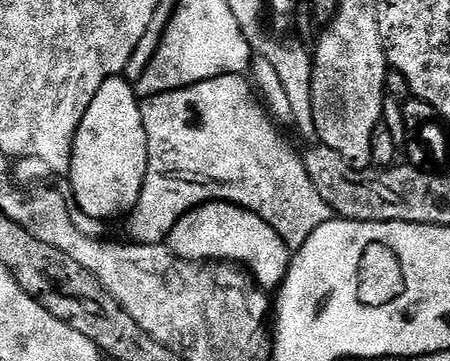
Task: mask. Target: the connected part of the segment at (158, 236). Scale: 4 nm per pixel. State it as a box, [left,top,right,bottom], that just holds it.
[130,73,333,251]

